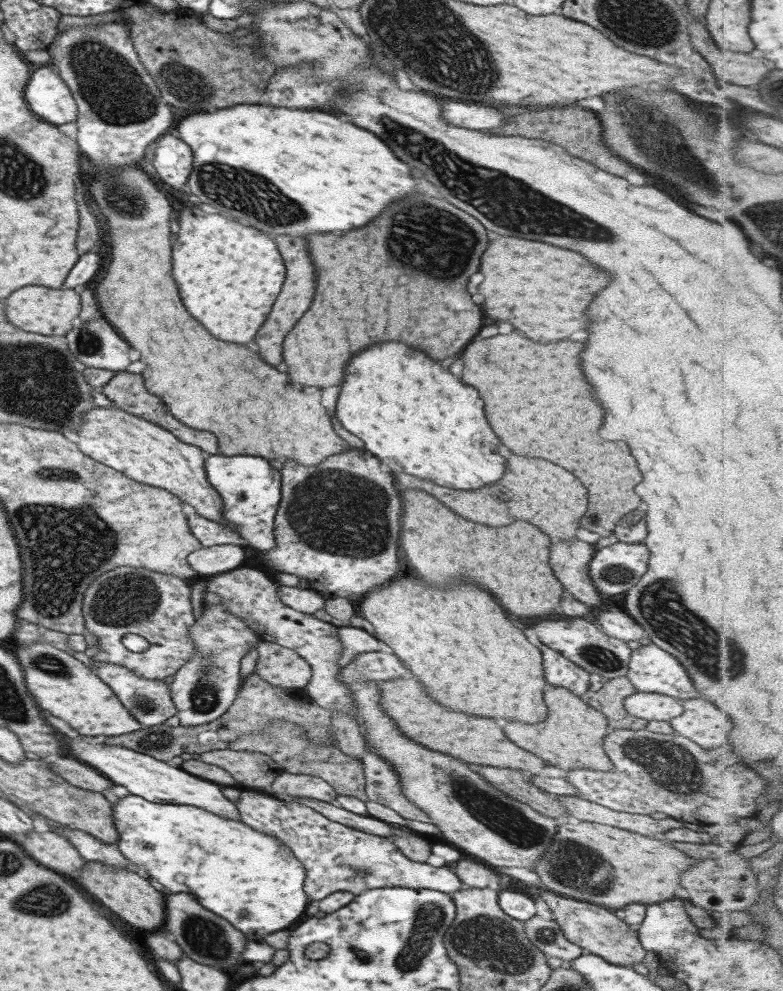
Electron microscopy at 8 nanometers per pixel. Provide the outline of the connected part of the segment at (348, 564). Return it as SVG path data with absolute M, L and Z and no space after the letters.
M351 447L329 456L316 468L304 468L296 462L286 462L282 468L281 482L282 500L275 516L275 547L258 552L267 568L310 582L312 590L326 598L348 598L355 602L359 602L374 588L394 579L398 568L405 573L406 553L401 546L398 547L402 495L398 496L394 478L388 472L382 472L376 456Z

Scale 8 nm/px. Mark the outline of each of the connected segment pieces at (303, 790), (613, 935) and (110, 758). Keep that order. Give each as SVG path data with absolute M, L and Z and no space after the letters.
M289 771L281 772L269 789L276 795L308 797L329 803L333 803L339 795L331 783L324 782L317 775L292 774Z
M542 892L540 896L542 898L537 899L548 905L553 919L560 925L565 937L576 946L586 948L591 954L614 965L630 967L642 963L647 950L640 944L636 927L620 920L613 910L606 910L588 902L578 902L573 898L556 896L552 892Z
M84 736L64 737L68 750L67 757L75 758L91 766L109 778L114 785L125 786L130 794L142 797L148 802L190 804L190 806L204 808L212 814L218 814L218 816L224 816L230 820L240 820L236 806L228 798L222 796L220 786L200 780L197 776L184 772L180 766L168 765L166 757L149 757L145 752L139 753L118 745L92 744L90 738L86 738L86 740L84 738Z

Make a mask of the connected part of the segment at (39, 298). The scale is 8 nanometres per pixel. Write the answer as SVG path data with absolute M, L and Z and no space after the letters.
M24 286L3 300L7 320L17 330L46 336L66 336L78 321L81 296L74 289Z

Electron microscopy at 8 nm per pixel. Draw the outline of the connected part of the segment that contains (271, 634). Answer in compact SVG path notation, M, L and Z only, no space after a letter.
M240 566L230 572L207 578L206 585L205 592L218 593L221 602L229 607L232 614L241 618L259 636L260 641L272 641L294 649L311 664L311 680L304 690L313 703L330 712L350 714L358 720L352 692L348 685L339 680L342 669L338 658L343 644L334 625L283 604L277 593L278 582L260 568Z

